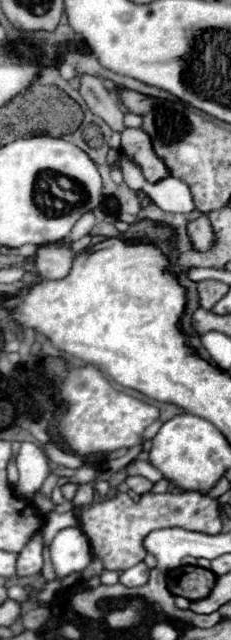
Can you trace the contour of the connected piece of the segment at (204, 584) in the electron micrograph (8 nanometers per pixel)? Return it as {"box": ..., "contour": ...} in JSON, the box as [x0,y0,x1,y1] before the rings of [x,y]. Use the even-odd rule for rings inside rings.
{"box":[167,566,215,600],"contour":[[[181,566],[177,570],[171,570],[167,580],[169,590],[175,596],[185,596],[189,600],[205,598],[215,586],[215,574],[197,566]]]}

